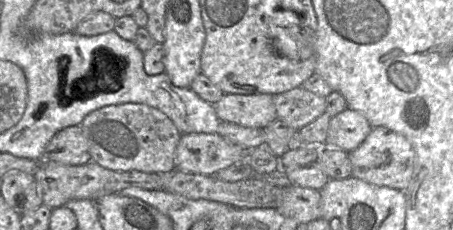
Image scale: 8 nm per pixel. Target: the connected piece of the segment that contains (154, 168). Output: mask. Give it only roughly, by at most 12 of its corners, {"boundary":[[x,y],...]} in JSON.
{"boundary":[[141,103],[104,106],[80,124],[91,161],[169,172],[182,133]]}

